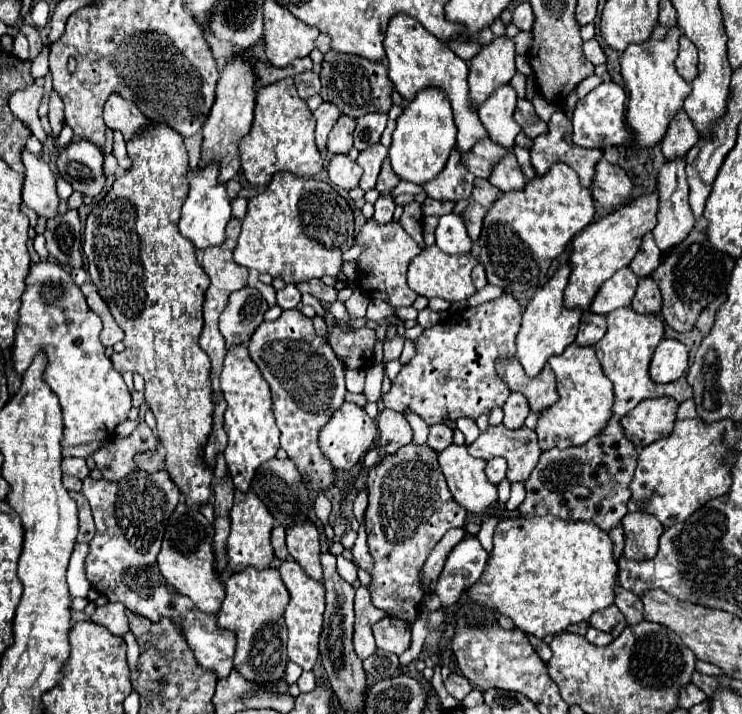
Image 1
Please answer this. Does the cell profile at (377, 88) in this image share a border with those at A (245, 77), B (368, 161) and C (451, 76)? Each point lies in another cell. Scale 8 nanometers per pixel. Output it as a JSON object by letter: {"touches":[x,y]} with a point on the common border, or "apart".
{"A":"apart","B":"apart","C":{"touches":[388,75]}}

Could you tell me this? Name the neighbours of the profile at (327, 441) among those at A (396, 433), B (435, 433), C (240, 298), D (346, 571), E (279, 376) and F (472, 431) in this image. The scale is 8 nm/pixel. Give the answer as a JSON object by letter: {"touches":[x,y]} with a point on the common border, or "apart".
{"A":{"touches":[377,432]},"B":"apart","C":"apart","D":"apart","E":{"touches":[318,443]},"F":"apart"}

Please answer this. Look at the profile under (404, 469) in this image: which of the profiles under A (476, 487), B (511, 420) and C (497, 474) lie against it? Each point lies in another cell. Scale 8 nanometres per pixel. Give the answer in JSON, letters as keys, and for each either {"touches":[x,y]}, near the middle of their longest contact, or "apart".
{"A":{"touches":[447,486]},"B":"apart","C":"apart"}

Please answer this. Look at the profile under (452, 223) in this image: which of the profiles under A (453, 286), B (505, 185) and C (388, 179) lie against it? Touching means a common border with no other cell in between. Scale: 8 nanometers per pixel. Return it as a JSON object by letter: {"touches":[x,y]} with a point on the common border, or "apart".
{"A":{"touches":[448,253]},"B":"apart","C":"apart"}

